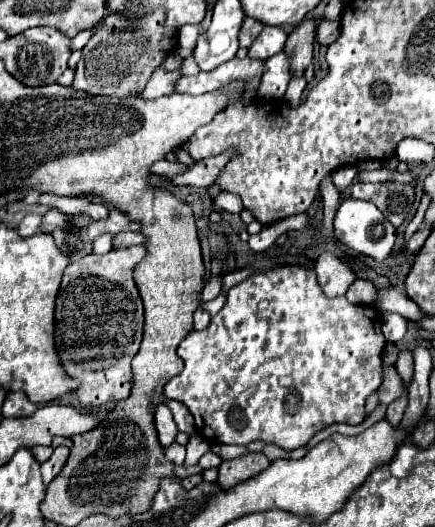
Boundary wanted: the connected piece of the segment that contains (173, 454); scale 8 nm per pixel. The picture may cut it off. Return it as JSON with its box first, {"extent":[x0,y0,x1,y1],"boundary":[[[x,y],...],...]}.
{"extent":[165,443,185,465],"boundary":[[[175,443],[175,445],[171,445],[171,449],[165,449],[165,457],[167,457],[169,461],[173,461],[175,465],[183,465],[185,447],[179,445],[179,443]]]}

